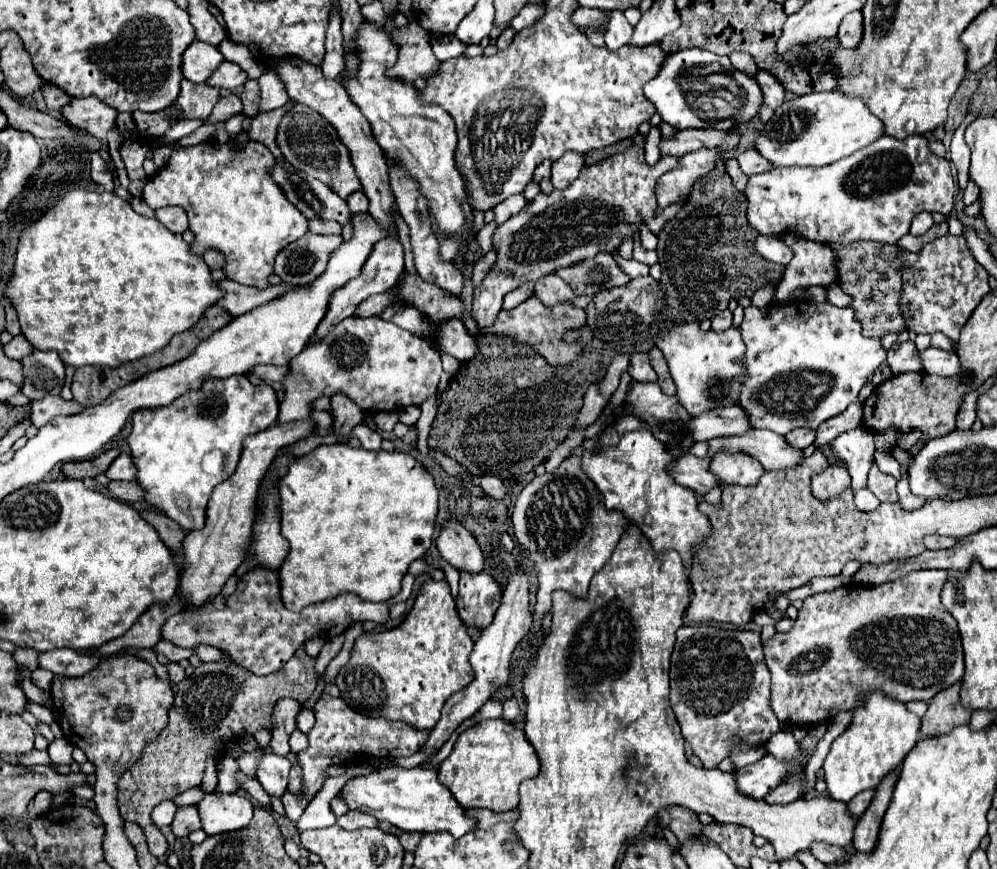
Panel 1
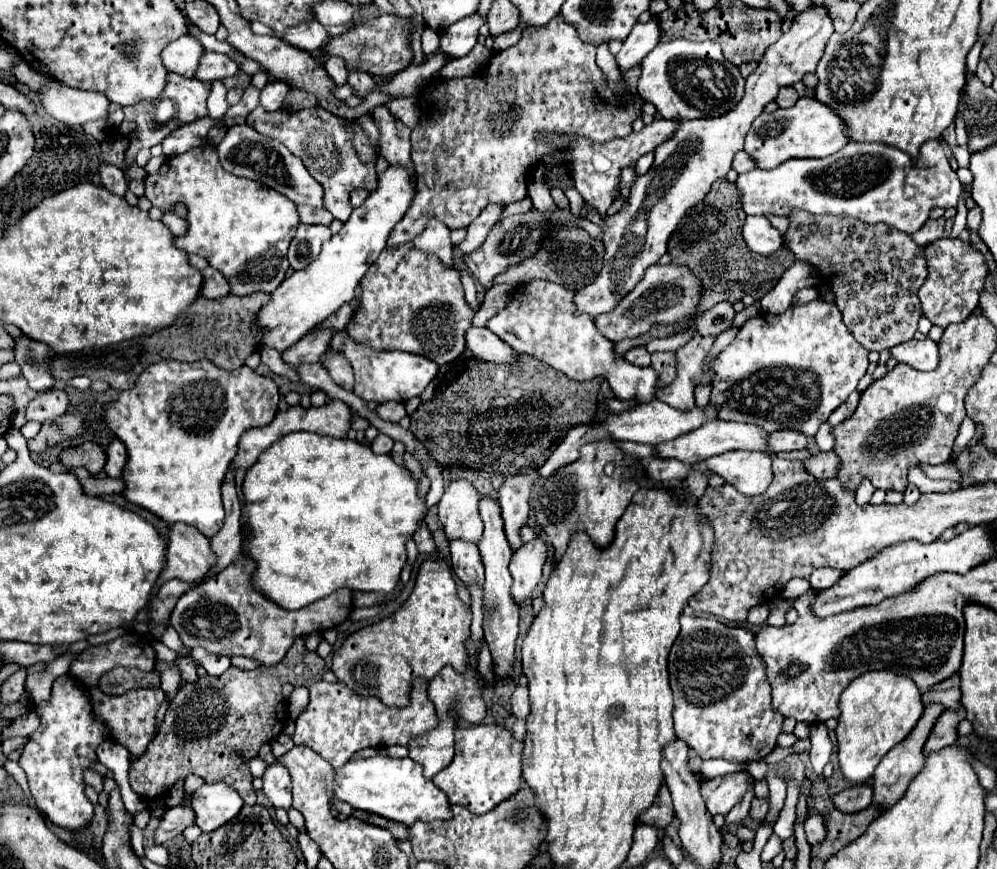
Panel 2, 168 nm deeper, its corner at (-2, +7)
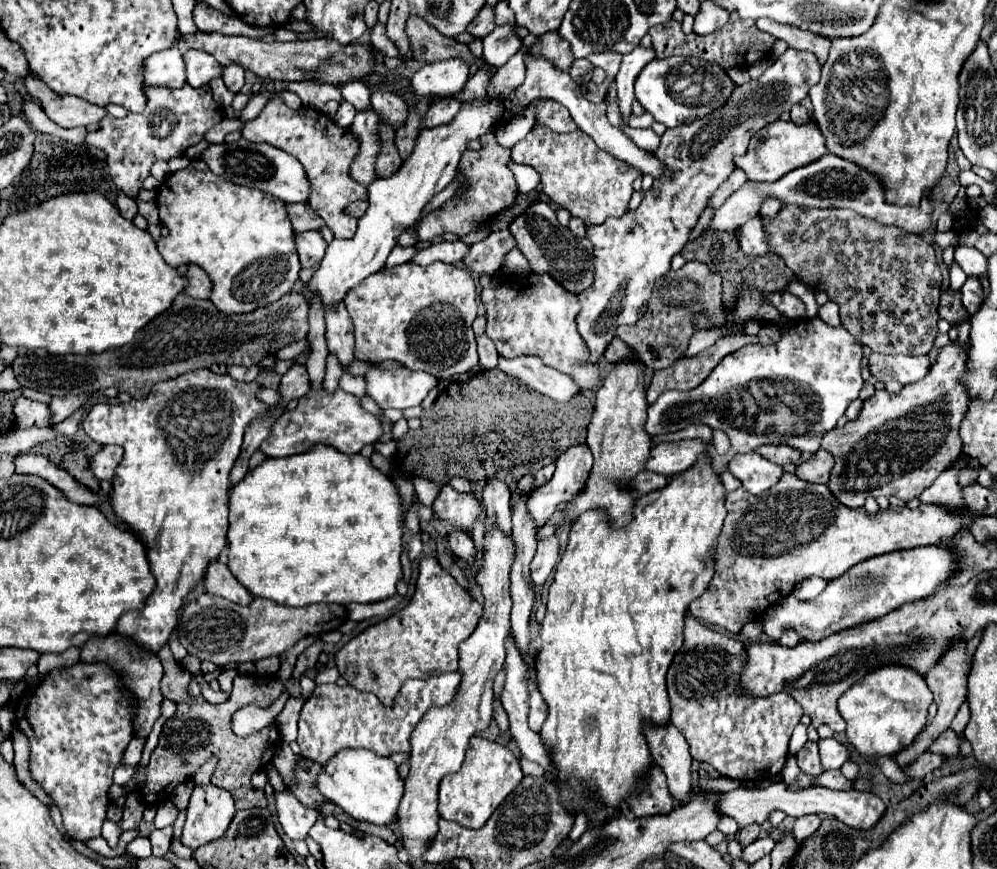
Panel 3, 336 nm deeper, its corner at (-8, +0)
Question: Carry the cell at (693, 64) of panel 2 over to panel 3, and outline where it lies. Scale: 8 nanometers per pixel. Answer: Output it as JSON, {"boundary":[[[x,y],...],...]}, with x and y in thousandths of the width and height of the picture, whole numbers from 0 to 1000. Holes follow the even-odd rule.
{"boundary":[[[671,66],[671,68],[655,68],[647,75],[637,93],[637,112],[651,128],[657,139],[679,146],[689,137],[705,137],[707,132],[719,128],[729,119],[731,109],[739,100],[725,77],[719,72],[711,72],[699,66]]]}

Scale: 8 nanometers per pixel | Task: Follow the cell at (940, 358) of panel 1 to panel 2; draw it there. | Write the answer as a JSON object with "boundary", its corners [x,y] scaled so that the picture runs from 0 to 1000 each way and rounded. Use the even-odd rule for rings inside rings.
{"boundary":[[[934,389],[912,391],[910,396],[894,400],[894,412],[898,412],[900,419],[910,419],[918,426],[938,426],[942,419],[942,400]]]}

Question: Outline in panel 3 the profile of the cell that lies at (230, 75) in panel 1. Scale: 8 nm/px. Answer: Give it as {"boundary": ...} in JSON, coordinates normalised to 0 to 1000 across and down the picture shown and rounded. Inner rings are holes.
{"boundary":[[[190,56],[184,66],[188,75],[188,96],[192,100],[204,100],[212,91],[224,86],[224,77],[218,77],[218,68],[206,59]]]}

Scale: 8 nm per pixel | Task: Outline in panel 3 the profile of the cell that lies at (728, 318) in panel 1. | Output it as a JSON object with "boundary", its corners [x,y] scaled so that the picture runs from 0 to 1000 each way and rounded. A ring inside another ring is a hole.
{"boundary":[[[691,300],[681,312],[671,312],[661,321],[647,362],[637,374],[619,376],[619,388],[637,402],[649,422],[667,425],[687,409],[693,386],[701,381],[695,374],[695,367],[703,360],[715,374],[727,372],[727,358],[723,349],[723,319],[713,314],[705,303]]]}

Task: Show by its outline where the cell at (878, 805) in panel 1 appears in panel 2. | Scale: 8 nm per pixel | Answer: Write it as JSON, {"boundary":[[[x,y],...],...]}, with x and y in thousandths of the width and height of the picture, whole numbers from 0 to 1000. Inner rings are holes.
{"boundary":[[[932,810],[932,812],[928,812],[926,824],[918,833],[918,838],[912,842],[912,847],[886,870],[886,875],[882,877],[882,881],[880,881],[878,891],[876,891],[876,914],[878,914],[876,923],[878,925],[884,925],[886,930],[892,930],[892,928],[896,928],[908,914],[912,900],[918,895],[918,891],[922,888],[922,884],[926,884],[926,879],[928,879],[928,872],[924,868],[926,858],[928,858],[930,847],[934,842],[934,838],[938,835],[940,826],[946,822],[946,817],[948,817],[946,810]]]}

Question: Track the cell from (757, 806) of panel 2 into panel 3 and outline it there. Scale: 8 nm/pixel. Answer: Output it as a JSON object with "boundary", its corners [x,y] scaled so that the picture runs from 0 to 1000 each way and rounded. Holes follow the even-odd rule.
{"boundary":[[[753,947],[751,952],[745,952],[745,954],[743,954],[741,968],[743,968],[745,972],[751,972],[753,968],[757,968],[757,965],[759,965],[761,956],[763,956],[763,949],[759,949],[759,947]]]}

